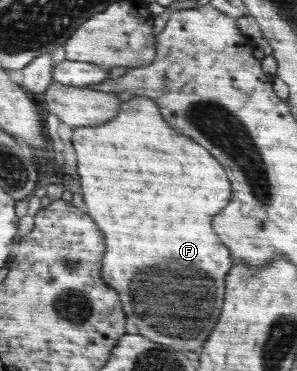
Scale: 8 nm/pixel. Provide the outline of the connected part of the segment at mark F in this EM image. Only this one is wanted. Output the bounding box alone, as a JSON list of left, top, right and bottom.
[73,96,235,351]

